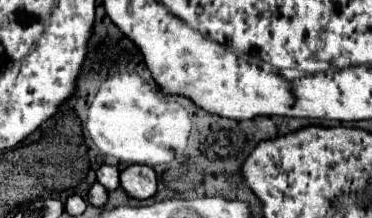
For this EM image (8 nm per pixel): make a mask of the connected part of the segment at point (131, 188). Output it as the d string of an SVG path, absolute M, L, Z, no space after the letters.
M131 165L121 171L121 187L135 199L149 199L157 191L157 175L147 165Z

